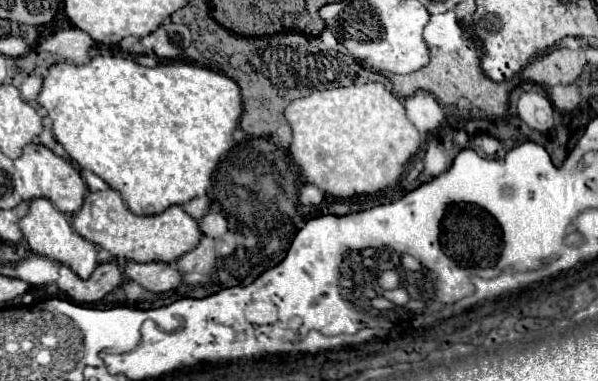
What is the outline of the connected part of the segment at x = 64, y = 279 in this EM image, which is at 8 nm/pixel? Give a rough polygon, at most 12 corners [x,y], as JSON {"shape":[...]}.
{"shape":[[114,262],[88,280],[60,266],[58,288],[78,304],[102,300],[122,284]]}

